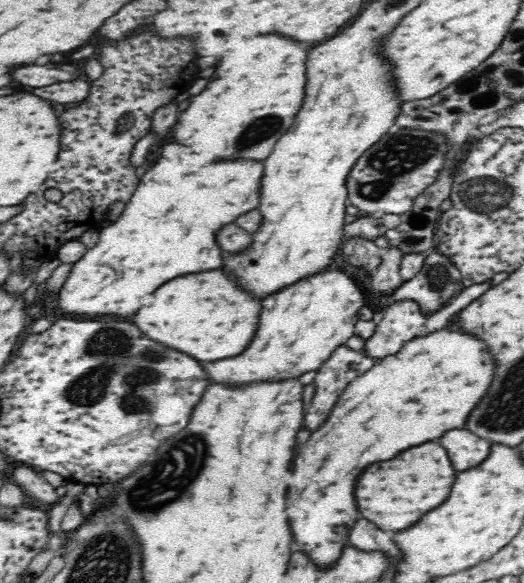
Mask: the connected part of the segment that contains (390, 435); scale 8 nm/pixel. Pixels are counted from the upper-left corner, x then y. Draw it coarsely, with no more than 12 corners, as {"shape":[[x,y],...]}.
{"shape":[[448,323],[356,377],[294,459],[286,511],[330,565],[374,461],[466,429],[486,341]]}

